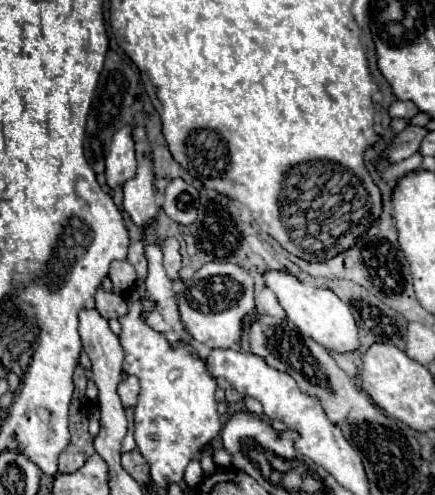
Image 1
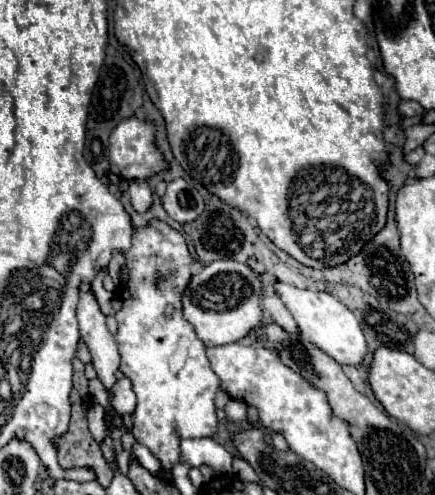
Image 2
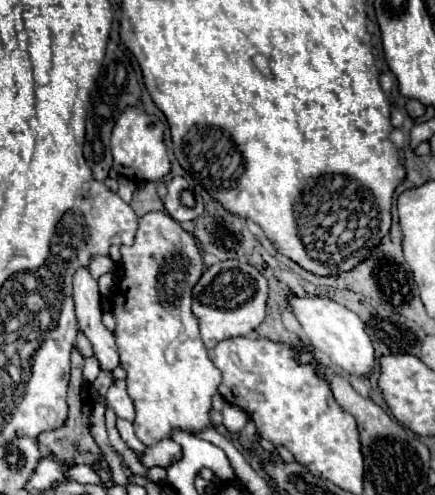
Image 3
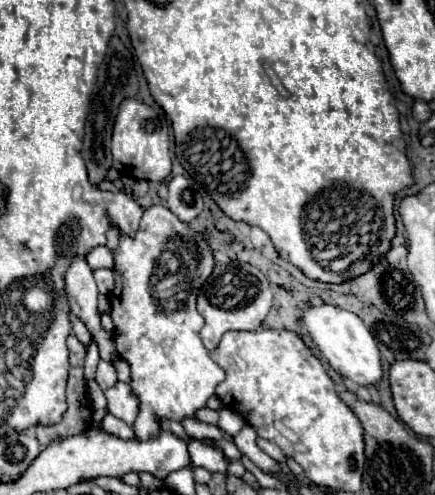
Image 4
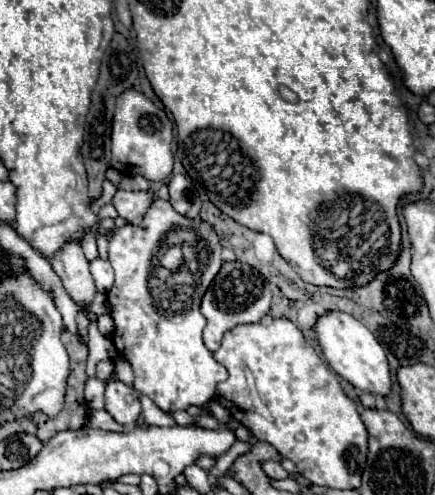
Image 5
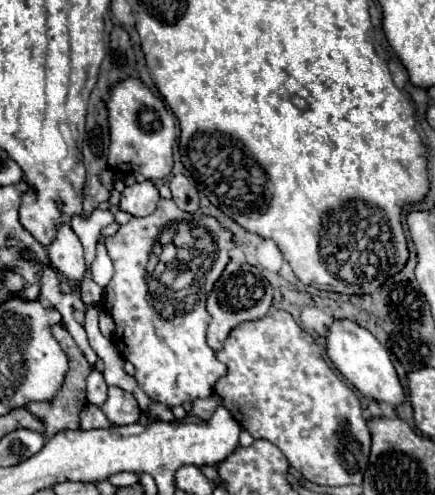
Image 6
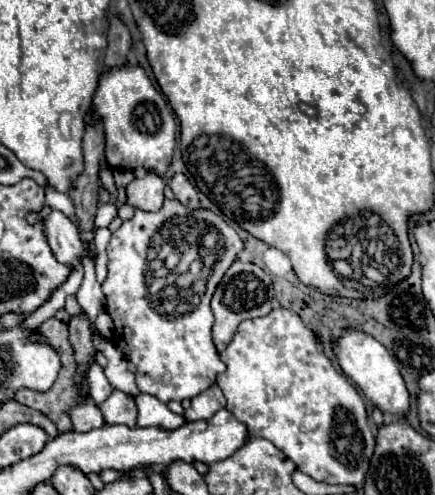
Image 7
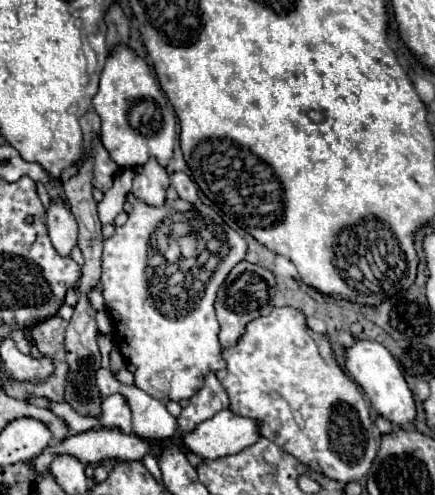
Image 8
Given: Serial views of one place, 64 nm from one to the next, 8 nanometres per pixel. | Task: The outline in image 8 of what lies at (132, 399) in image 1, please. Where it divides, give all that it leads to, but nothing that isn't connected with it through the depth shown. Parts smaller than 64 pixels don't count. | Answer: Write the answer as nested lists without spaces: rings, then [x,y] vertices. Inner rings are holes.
[[[112,394],[102,402],[100,424],[104,428],[120,428],[122,432],[132,432],[132,410],[122,394]]]

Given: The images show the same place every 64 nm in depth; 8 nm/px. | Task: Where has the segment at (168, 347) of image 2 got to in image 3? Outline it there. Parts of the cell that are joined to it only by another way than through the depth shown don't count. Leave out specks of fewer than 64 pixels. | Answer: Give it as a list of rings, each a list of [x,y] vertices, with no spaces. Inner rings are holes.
[[[150,212],[140,220],[134,244],[122,246],[120,252],[120,280],[112,292],[112,314],[116,318],[114,336],[120,366],[128,374],[128,394],[136,406],[134,432],[146,446],[172,438],[176,428],[190,434],[202,432],[212,426],[212,396],[220,386],[222,374],[210,362],[198,334],[196,318],[190,312],[192,284],[204,272],[196,242],[168,214]],[[176,254],[182,256],[186,278],[178,284],[182,292],[168,298],[158,276],[166,260],[172,260]]]

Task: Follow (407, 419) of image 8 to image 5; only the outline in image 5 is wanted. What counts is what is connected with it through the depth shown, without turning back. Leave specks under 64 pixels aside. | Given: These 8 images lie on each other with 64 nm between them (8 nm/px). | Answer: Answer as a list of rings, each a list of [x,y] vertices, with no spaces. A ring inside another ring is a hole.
[[[330,310],[316,318],[314,332],[322,348],[322,354],[334,372],[338,372],[342,378],[346,378],[352,386],[360,388],[362,392],[372,392],[380,396],[386,396],[390,392],[390,370],[386,354],[378,340],[372,336],[372,332],[360,320],[346,312]]]

